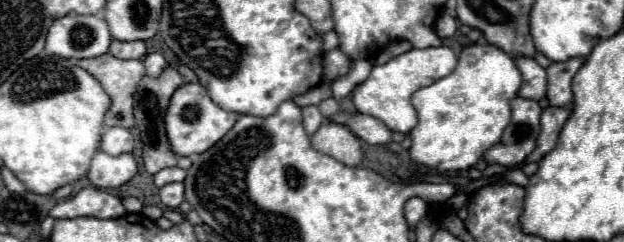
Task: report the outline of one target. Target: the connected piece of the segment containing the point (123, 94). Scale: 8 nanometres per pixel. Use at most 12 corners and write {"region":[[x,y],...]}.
{"region":[[79,60],[111,98],[105,126],[133,128],[141,60]]}

